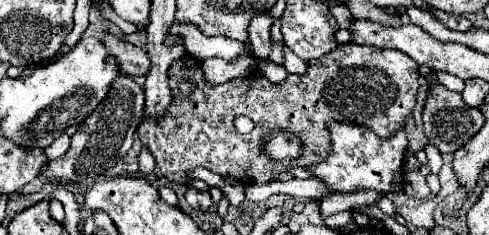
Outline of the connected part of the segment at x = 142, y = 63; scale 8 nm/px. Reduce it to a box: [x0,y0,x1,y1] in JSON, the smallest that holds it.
[103,36,151,78]

